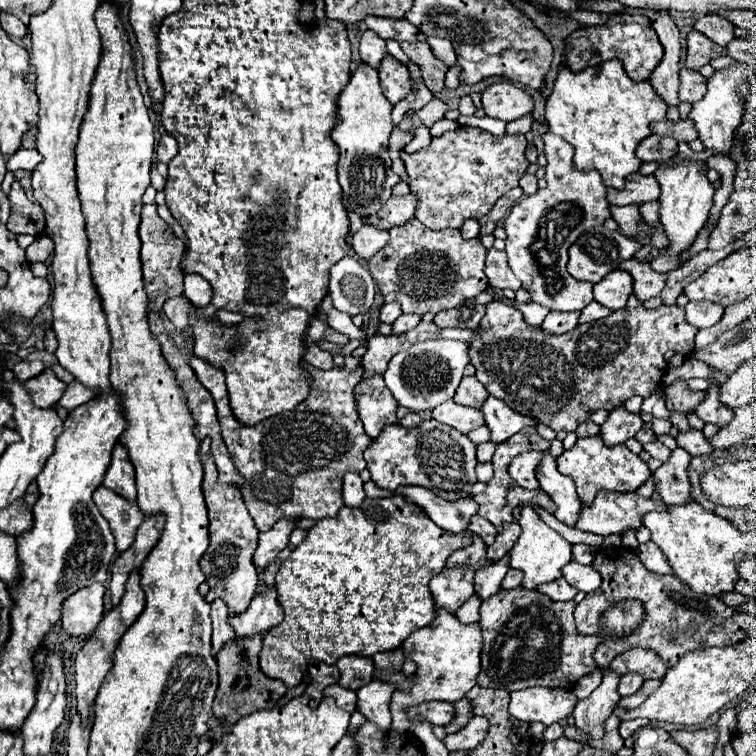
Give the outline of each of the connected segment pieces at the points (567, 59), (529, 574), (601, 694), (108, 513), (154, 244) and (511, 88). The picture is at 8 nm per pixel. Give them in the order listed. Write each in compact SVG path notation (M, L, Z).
M612 14L608 22L598 26L584 26L576 28L568 38L564 38L564 52L562 52L562 64L568 66L572 72L580 72L590 66L600 66L606 60L618 58L626 70L626 74L636 80L644 82L650 78L652 70L662 62L664 48L658 40L658 34L652 28L652 22L648 16L642 14Z
M524 506L518 520L522 532L516 542L516 546L510 550L510 568L522 570L522 586L528 590L536 590L538 584L552 582L562 576L562 566L572 560L572 544L566 542L558 532L554 532L550 526L546 526L540 516L534 512L532 506Z
M604 670L602 684L574 708L574 724L588 740L600 740L604 736L604 722L620 702L618 682L620 676L616 676L616 672Z
M98 486L94 492L94 504L110 524L110 530L116 538L116 550L127 550L133 544L136 531L144 520L137 503L120 498L120 494L108 490L106 486Z
M144 204L144 208L142 208L140 240L142 240L142 258L140 260L142 260L142 272L144 272L144 288L150 298L150 304L154 306L154 312L160 314L162 304L168 298L182 294L182 272L178 270L178 264L184 256L184 242L158 216L156 206L152 206L152 204Z
M496 82L482 92L482 106L486 116L512 122L532 112L534 102L526 90L514 86L512 82Z

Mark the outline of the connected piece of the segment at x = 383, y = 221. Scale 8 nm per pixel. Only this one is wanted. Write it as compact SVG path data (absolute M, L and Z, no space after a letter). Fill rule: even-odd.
M408 194L404 198L392 196L390 200L384 202L380 212L364 218L362 222L376 226L380 230L390 230L392 226L402 226L404 222L414 218L414 210L416 210L416 198L412 194Z

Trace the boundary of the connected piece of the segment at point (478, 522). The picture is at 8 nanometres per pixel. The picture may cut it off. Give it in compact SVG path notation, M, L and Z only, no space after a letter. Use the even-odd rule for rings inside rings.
M474 516L472 522L470 522L470 526L468 526L468 530L470 530L472 534L480 536L488 546L490 546L490 544L494 542L494 538L496 538L496 528L494 528L488 520L484 520L482 516Z

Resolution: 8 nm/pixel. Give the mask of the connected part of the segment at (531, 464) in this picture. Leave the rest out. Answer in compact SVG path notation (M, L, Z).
M524 452L516 456L508 468L510 476L528 490L538 490L538 480L536 480L536 466L540 464L540 458L544 452Z

